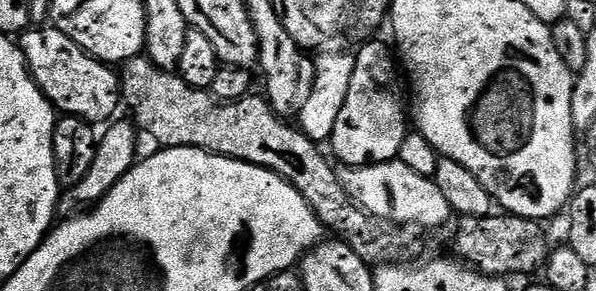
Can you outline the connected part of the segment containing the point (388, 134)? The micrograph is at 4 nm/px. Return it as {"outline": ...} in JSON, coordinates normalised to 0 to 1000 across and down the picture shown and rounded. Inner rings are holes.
{"outline":[[[619,141],[601,182],[596,182],[589,299],[582,299],[582,340],[576,340],[576,381],[569,381],[569,409],[562,409],[562,450],[555,474],[560,526],[557,536],[572,567],[594,574],[634,567],[644,553],[664,553],[669,543],[669,505],[676,505],[676,478],[683,454],[683,433],[680,433],[680,416],[683,430],[683,333],[681,323],[680,333],[673,323],[676,265],[669,247],[661,172],[654,158],[653,168],[639,141]]]}

